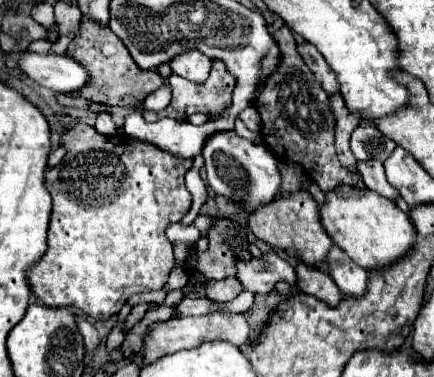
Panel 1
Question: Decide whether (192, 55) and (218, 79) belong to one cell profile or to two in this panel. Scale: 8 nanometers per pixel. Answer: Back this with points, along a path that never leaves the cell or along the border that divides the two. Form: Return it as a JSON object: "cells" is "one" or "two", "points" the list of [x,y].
{"cells":"two","points":[[171,72],[177,73],[181,78],[185,78],[185,80],[190,80],[190,83],[202,84],[209,78],[212,59]]}

